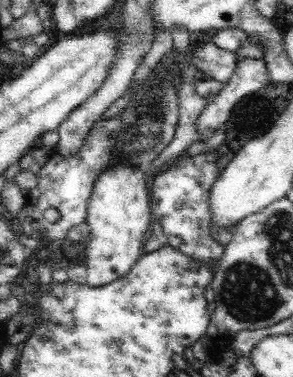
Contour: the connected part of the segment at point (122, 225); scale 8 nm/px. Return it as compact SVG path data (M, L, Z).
M116 165L102 171L98 176L90 195L85 218L90 228L87 244L82 250L88 272L87 286L102 287L130 273L130 269L144 254L142 248L154 222L149 204L146 177L140 169Z

